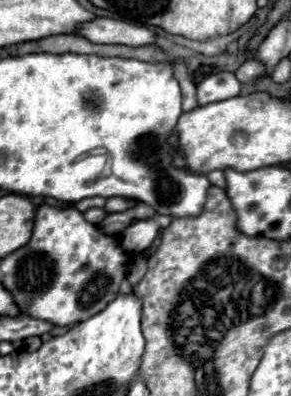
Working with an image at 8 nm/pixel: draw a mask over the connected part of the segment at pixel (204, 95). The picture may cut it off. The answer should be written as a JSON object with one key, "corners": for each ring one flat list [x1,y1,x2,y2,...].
{"corners":[[221,71,215,75,209,75,197,85,197,103,207,105,223,99,233,99,241,93,241,83,237,81,235,73]]}

